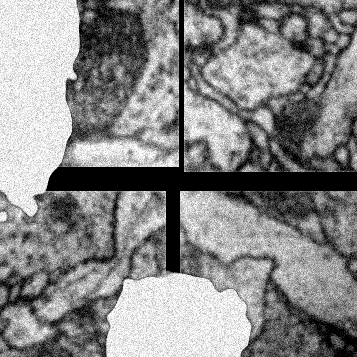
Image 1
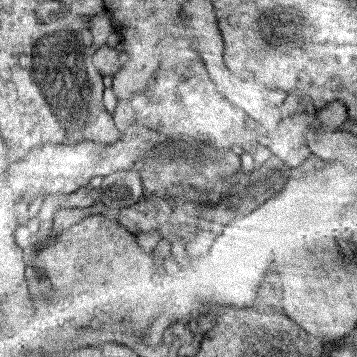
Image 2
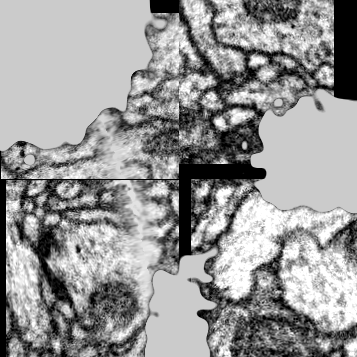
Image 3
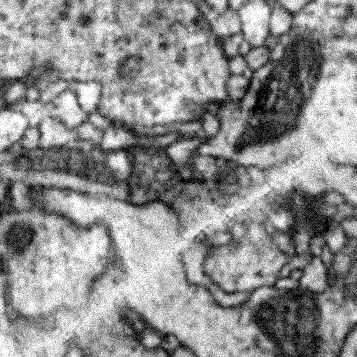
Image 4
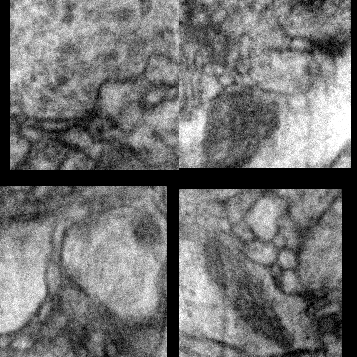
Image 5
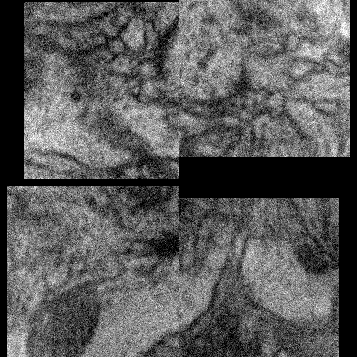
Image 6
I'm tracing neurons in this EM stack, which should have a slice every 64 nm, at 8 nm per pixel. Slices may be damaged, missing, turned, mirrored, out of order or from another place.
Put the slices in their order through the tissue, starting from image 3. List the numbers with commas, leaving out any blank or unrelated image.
3, 2, 1, 4, 5, 6

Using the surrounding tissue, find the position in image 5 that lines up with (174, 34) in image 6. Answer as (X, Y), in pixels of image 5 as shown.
(319, 225)

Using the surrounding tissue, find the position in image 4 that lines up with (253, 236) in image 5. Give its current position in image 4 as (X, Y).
(268, 43)

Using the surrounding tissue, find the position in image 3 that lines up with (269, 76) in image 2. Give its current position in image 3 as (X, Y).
(254, 40)

